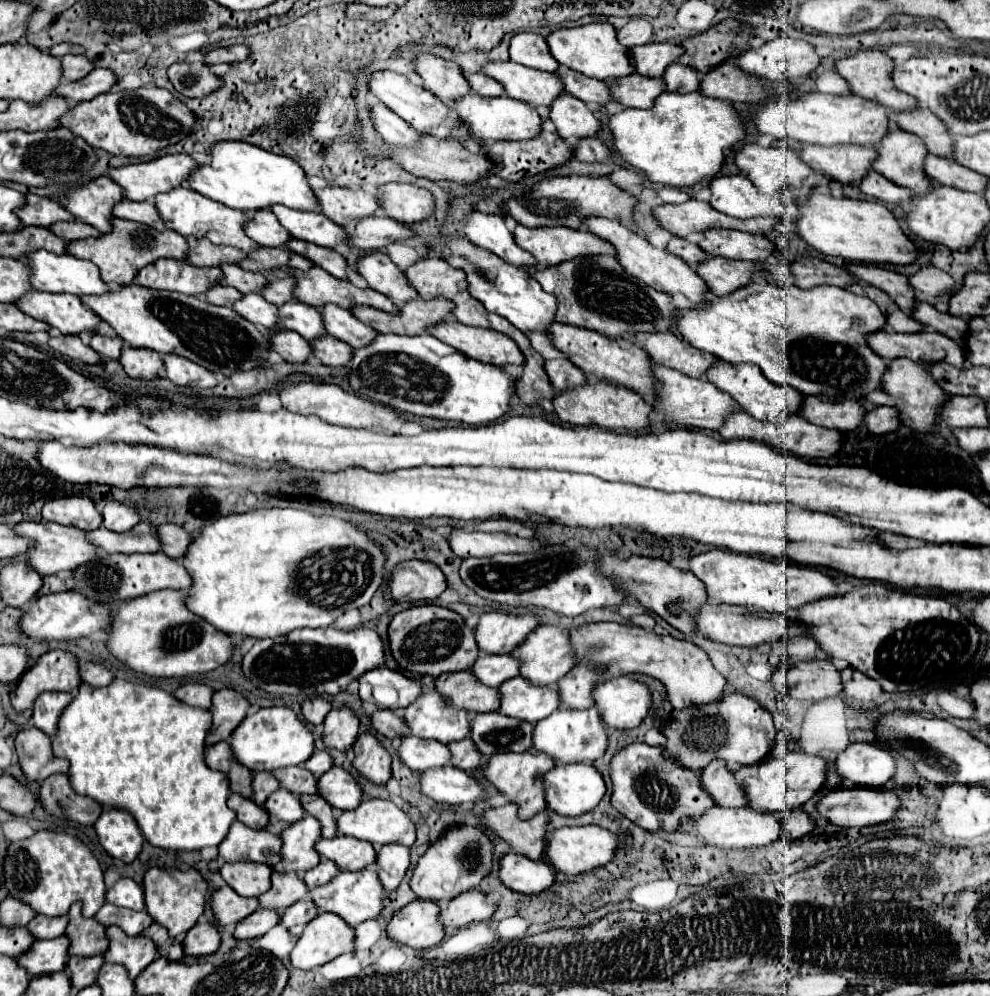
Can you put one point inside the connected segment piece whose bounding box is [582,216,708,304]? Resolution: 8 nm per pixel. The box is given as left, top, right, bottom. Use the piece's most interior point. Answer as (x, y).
(665, 272)

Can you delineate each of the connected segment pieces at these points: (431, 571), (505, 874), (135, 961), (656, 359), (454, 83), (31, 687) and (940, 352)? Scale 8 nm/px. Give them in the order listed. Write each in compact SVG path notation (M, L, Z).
M402 562L396 566L390 580L392 598L396 602L418 602L418 600L436 600L444 590L444 574L432 562Z
M510 852L500 860L500 880L514 892L538 894L556 882L556 868Z
M118 926L106 928L106 934L110 940L110 946L104 954L106 962L124 964L128 968L128 974L132 980L158 958L156 944L150 938L128 936Z
M654 332L654 334L636 334L632 336L640 348L644 348L654 364L674 368L686 376L702 378L704 372L716 362L708 352L696 350L678 338L672 332Z
M418 54L412 62L416 74L424 82L424 88L436 94L440 100L456 100L458 96L470 92L470 86L456 62L444 60L434 54Z
M50 650L42 654L32 668L24 672L16 690L12 692L12 706L16 712L32 708L34 700L46 690L72 692L80 686L78 658L64 650Z
M880 330L868 336L868 346L880 354L884 360L910 358L914 362L948 362L956 368L964 368L966 356L964 348L938 332L916 332L898 334L890 330Z

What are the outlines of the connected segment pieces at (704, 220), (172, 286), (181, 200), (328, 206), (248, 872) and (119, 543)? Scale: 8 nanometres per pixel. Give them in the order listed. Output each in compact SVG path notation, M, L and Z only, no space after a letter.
M686 200L682 204L660 204L652 210L656 222L674 236L686 238L690 232L702 232L708 228L734 228L742 232L766 234L778 226L776 218L750 218L740 220L716 212L708 202Z
M162 258L144 266L134 282L144 288L154 290L174 290L182 294L202 294L216 284L222 276L220 268L198 268L190 266L186 260Z
M178 186L176 190L158 194L154 198L154 204L156 204L158 214L164 220L166 228L176 230L178 234L182 234L186 238L190 238L190 236L208 238L212 244L230 244L230 246L236 246L236 248L240 248L244 252L254 250L258 246L242 230L242 224L246 222L246 214L242 210L228 208L228 206L224 206L220 202L214 202L214 200L210 200L206 196L200 196L198 192L194 192L190 188Z
M320 188L314 190L320 212L332 222L350 228L360 218L372 216L380 206L372 194L352 188Z
M228 862L220 868L222 878L228 886L232 886L240 896L260 896L270 890L270 874L272 868L260 866L256 862L236 862L236 866L228 866Z
M140 522L124 534L110 532L106 528L92 530L86 534L88 540L108 554L136 554L136 552L160 552L160 538L156 538L156 526L150 522Z

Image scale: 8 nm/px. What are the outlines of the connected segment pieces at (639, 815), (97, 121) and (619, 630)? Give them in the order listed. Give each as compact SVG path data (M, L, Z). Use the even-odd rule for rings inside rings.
M630 744L612 758L612 806L628 820L648 832L676 832L684 818L700 818L708 808L716 806L704 790L700 790L700 770L690 770L670 760L662 748L648 744Z
M138 88L118 90L114 94L106 92L88 102L78 102L60 118L58 128L72 130L72 134L84 138L90 146L102 148L114 156L148 156L186 138L194 120L194 114L168 90Z
M616 622L588 624L572 630L570 634L580 662L598 664L598 670L604 672L604 676L616 676L618 672L642 672L658 678L666 686L668 700L676 710L692 704L712 704L728 694L726 678L716 672L706 652L692 642L680 642L672 636L660 636L656 632L646 632L644 628Z

